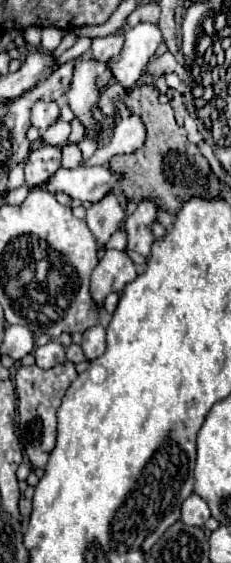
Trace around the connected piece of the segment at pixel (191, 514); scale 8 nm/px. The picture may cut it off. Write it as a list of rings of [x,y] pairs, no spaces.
[[[195,493],[189,499],[185,499],[181,513],[183,513],[181,521],[187,523],[187,525],[195,525],[195,527],[203,527],[205,521],[209,519],[207,503],[199,495],[195,495]]]

